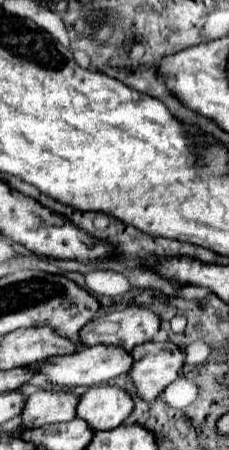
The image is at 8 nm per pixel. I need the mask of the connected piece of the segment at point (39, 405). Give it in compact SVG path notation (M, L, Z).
M36 392L32 394L20 414L22 426L42 428L46 424L68 422L76 414L78 396L72 392Z

